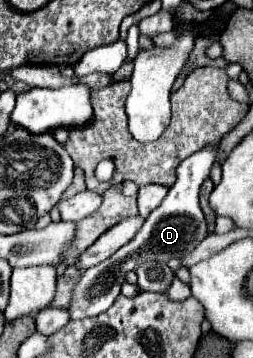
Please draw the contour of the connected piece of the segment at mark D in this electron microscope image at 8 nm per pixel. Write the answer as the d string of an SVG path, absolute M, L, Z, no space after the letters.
M218 144L204 146L202 150L194 152L192 156L188 156L178 164L174 186L170 186L170 192L166 194L162 204L152 210L152 214L146 218L138 234L128 244L124 244L118 252L114 252L110 258L106 258L104 262L96 264L94 268L82 274L82 278L74 286L74 294L68 306L70 320L82 320L82 318L98 316L106 312L114 304L116 296L120 294L120 286L124 284L124 274L134 270L138 262L142 260L168 262L170 258L182 258L186 252L194 250L206 238L208 230L206 230L202 208L198 204L198 190L202 182L208 178L210 168L216 160L216 154L218 154Z

